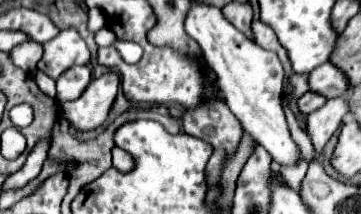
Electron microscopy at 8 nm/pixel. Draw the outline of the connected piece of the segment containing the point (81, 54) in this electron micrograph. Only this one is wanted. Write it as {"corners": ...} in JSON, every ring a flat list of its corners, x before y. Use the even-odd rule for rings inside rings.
{"corners":[[62,30,54,40,44,44,44,56,38,68,58,80,72,66,90,64,90,50,76,30]]}

